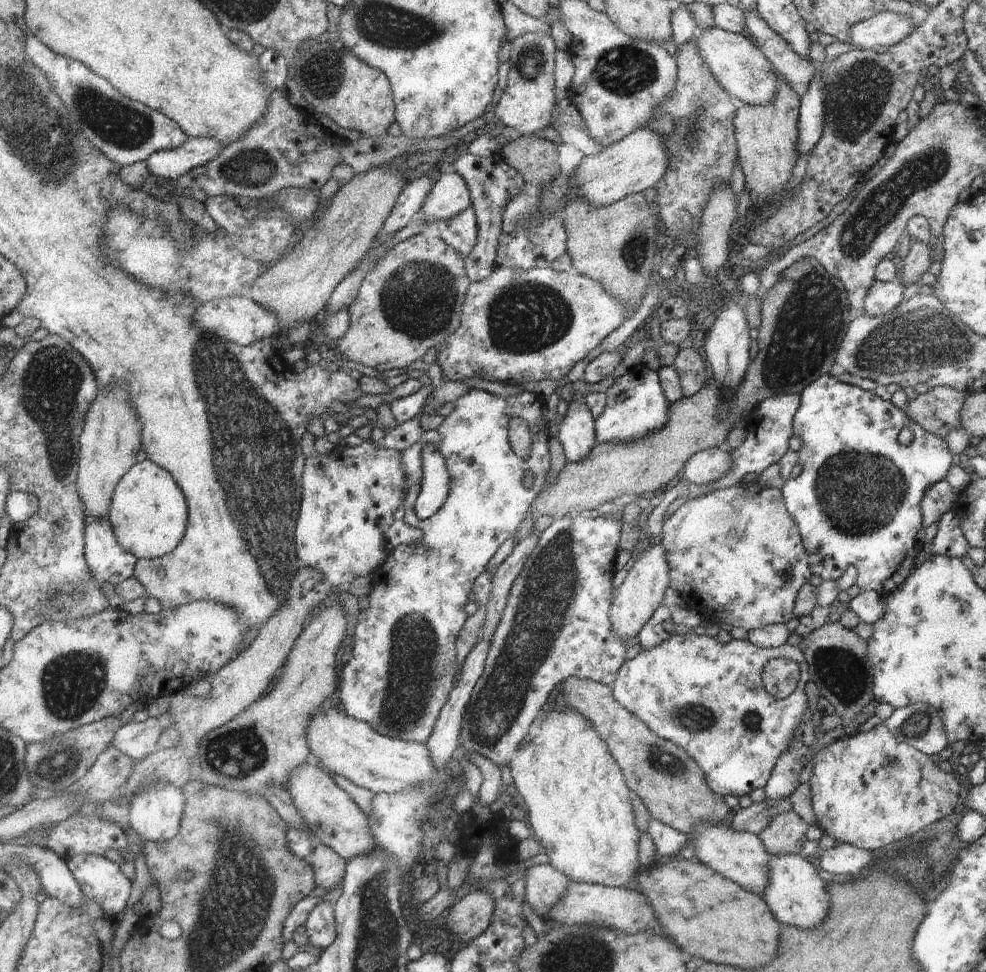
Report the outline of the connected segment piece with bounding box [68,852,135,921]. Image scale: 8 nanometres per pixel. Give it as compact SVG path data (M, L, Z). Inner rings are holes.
M78 852L74 858L68 861L68 864L86 896L97 900L97 903L105 908L108 920L112 921L121 913L124 914L125 910L132 906L134 881L122 872L122 868L116 862L105 858L104 855Z

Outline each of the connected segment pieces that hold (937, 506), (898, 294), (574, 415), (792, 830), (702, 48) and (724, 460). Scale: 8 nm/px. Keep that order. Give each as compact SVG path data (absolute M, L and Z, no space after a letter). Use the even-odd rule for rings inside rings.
M945 480L929 486L921 500L924 528L936 524L945 512L954 510L954 505L958 504L959 498L960 495L956 494Z
M874 278L872 284L868 287L868 292L864 299L866 314L871 317L879 317L896 308L903 299L904 286L900 281L882 282Z
M571 395L568 404L567 414L559 426L559 440L565 450L566 460L576 462L584 460L598 444L597 419L586 405L584 395Z
M795 811L774 815L759 839L770 855L800 855L810 826Z
M712 27L698 31L695 41L699 53L706 58L707 65L710 66L717 81L738 100L754 106L764 106L774 100L780 75L747 35L729 33L721 28Z
M707 448L694 454L686 465L682 477L693 483L694 487L699 487L712 481L719 481L732 468L733 460L729 449Z

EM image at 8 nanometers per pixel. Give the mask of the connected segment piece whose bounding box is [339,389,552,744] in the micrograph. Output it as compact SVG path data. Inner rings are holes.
M472 389L456 401L454 412L436 430L423 431L411 447L401 451L408 482L411 482L404 520L423 532L421 542L398 546L384 564L386 585L377 586L370 596L369 609L358 617L353 657L343 670L339 686L342 706L355 719L369 722L376 731L390 738L399 738L427 744L433 736L442 710L453 696L460 676L458 639L470 618L466 606L470 594L486 566L498 554L502 544L512 538L520 524L530 516L534 501L544 490L552 470L549 426L544 418L545 402L532 392L515 397L502 397L482 389ZM514 416L528 422L532 434L532 455L522 458L512 448L510 420ZM428 443L440 446L448 460L451 472L451 493L448 502L438 514L421 519L416 512L421 484L425 477L422 451Z

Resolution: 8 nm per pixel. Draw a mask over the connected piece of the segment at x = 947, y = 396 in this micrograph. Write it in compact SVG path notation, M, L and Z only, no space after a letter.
M936 387L908 401L906 416L924 430L944 438L947 432L961 428L959 414L967 394L950 387Z

